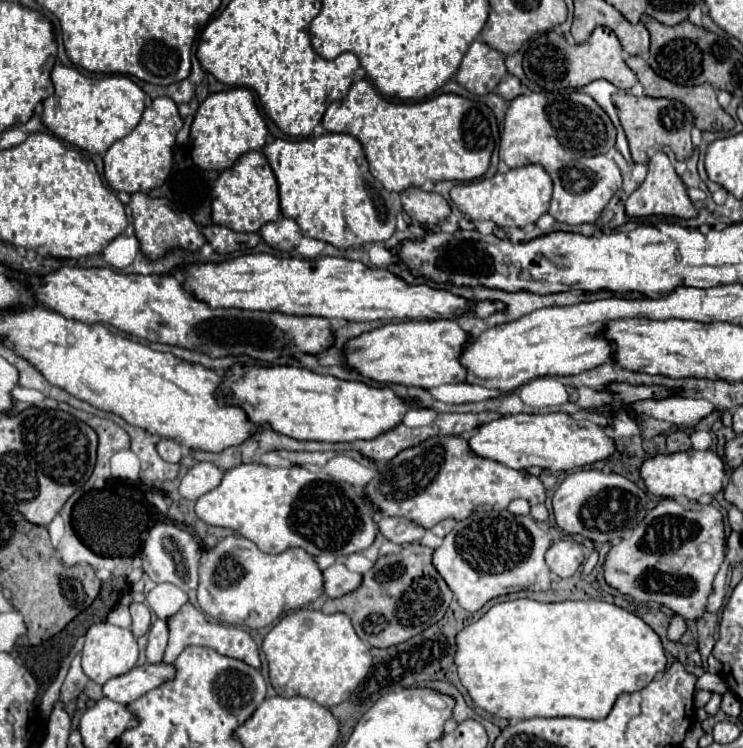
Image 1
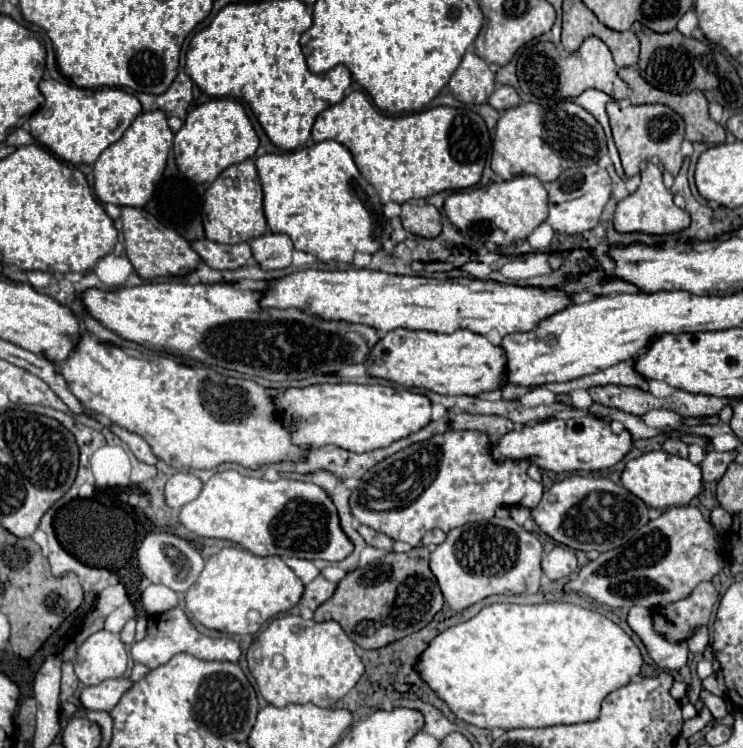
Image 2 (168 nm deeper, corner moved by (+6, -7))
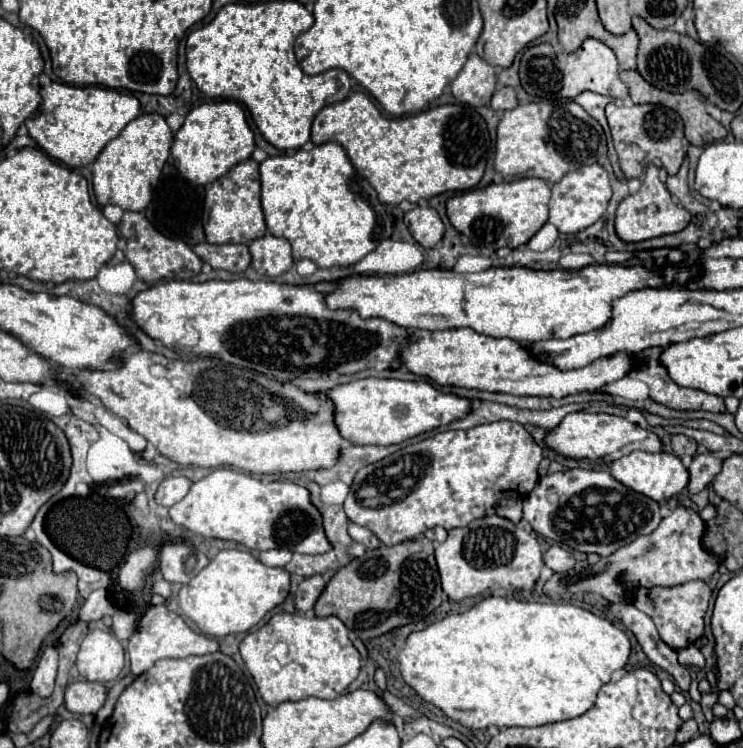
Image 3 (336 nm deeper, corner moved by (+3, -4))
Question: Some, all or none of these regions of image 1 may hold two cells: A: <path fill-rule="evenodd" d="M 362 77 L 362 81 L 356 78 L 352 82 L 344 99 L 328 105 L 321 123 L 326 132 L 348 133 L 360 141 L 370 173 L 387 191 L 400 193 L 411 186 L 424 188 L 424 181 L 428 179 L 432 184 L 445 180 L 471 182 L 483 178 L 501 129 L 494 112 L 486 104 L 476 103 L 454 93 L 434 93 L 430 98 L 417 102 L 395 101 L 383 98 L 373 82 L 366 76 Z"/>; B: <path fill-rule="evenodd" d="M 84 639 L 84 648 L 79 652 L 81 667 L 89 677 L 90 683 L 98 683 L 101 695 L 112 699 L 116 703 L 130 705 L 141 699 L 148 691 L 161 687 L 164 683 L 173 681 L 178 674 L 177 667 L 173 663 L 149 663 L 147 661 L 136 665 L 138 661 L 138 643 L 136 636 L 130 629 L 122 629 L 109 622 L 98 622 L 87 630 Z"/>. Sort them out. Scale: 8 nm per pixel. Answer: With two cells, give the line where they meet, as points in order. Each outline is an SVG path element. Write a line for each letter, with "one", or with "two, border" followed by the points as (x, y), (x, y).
A: one
B: two, border (137, 666), (123, 674), (110, 678), (99, 687)

